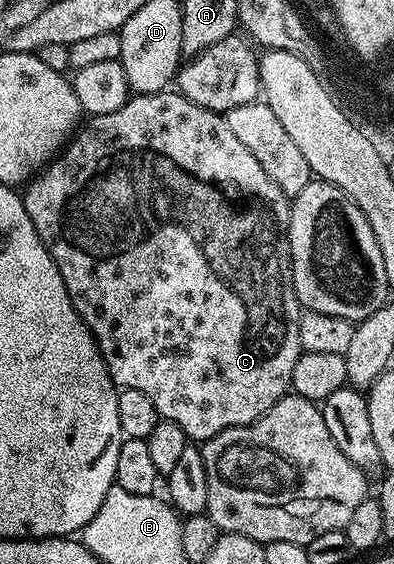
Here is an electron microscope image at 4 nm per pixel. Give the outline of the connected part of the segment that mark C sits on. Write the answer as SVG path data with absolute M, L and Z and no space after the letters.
M177 91L139 93L131 96L130 100L124 103L124 107L120 107L120 111L111 111L108 115L90 117L85 124L88 127L88 131L82 133L81 140L77 140L77 144L74 144L74 148L66 153L64 160L50 161L50 163L25 186L24 192L22 193L22 202L28 211L28 219L32 219L32 227L36 227L36 235L40 235L44 247L48 247L48 251L52 255L52 259L64 279L64 287L72 299L72 307L76 307L80 319L88 326L91 335L94 336L94 342L97 343L98 350L102 353L103 359L106 360L106 366L112 375L114 384L117 385L119 389L144 391L144 395L148 395L148 399L152 399L152 403L156 406L159 418L164 421L176 423L176 427L180 427L180 431L184 431L186 438L194 443L207 441L216 435L220 435L220 431L247 425L256 419L260 419L260 415L267 413L280 398L287 396L287 394L291 392L290 380L292 379L292 367L296 367L296 359L304 352L302 344L300 343L300 315L304 310L302 304L296 299L296 291L292 283L292 271L290 270L288 227L290 226L291 198L286 197L284 191L280 191L280 187L276 187L276 183L272 183L272 179L268 179L264 167L260 167L259 161L248 152L248 147L244 147L244 143L240 143L240 139L236 139L236 134L228 127L228 123L223 114L213 113L211 109L200 107Z

